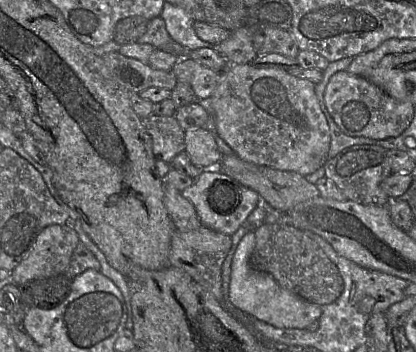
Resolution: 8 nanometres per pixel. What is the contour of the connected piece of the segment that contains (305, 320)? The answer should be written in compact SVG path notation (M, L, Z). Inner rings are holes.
M248 232L239 242L234 253L231 265L229 303L251 318L257 318L274 327L306 329L320 318L322 306L282 288L271 275L251 268L249 259L255 243L255 233Z

